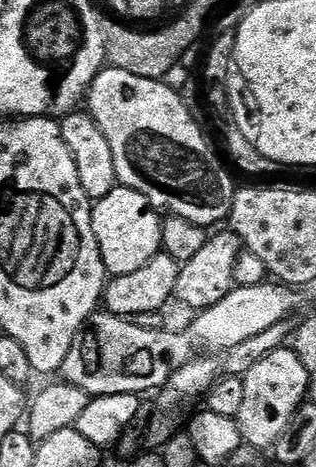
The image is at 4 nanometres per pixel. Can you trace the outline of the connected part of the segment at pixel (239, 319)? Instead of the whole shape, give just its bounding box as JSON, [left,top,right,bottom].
[60,281,298,397]

